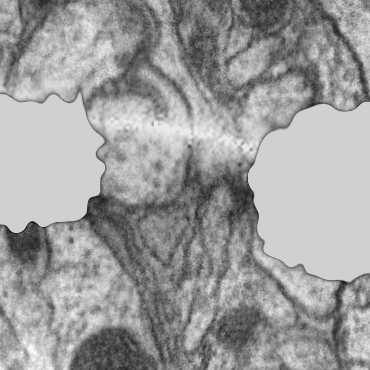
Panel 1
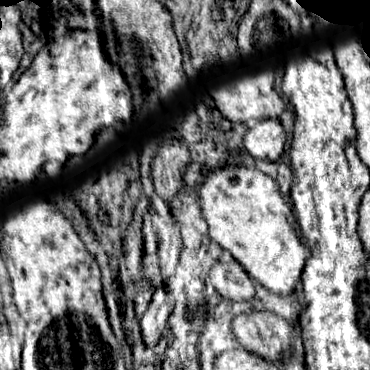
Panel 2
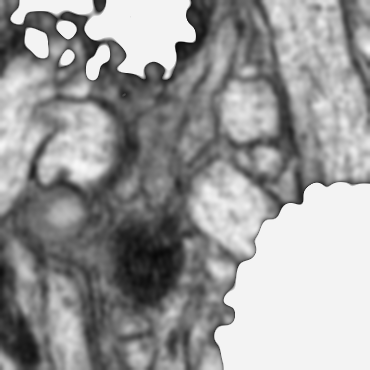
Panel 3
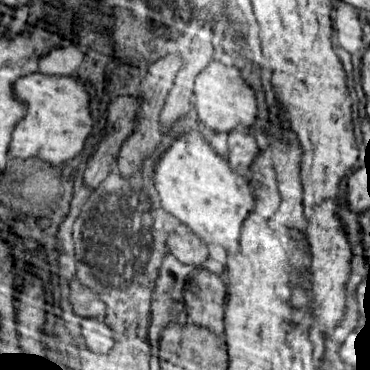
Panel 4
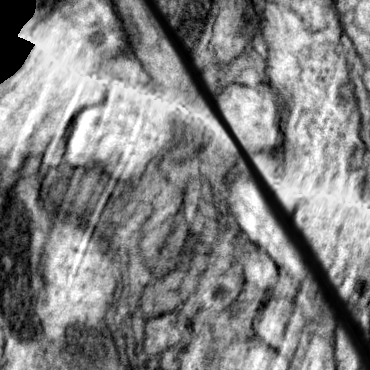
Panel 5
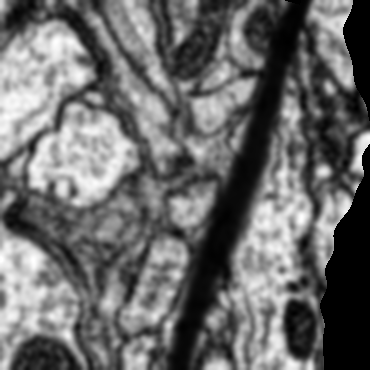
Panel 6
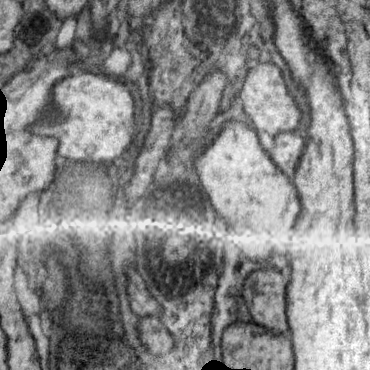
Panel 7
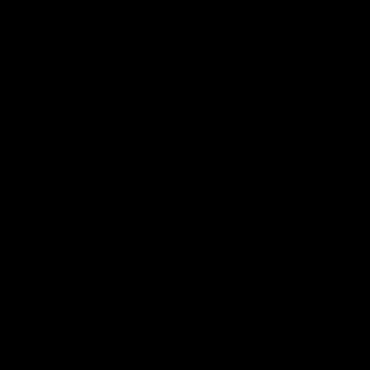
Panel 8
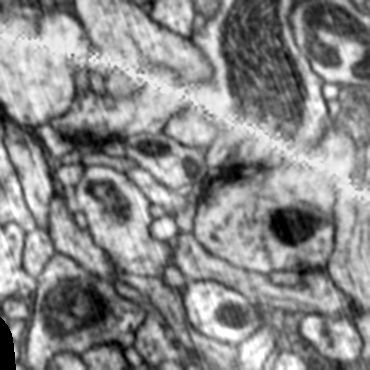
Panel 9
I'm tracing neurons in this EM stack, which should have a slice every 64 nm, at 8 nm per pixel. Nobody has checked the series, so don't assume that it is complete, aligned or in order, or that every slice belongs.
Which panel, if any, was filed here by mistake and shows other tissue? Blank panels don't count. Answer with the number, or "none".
9

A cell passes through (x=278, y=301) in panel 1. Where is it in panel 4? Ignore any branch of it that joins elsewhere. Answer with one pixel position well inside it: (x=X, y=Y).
(x=189, y=250)

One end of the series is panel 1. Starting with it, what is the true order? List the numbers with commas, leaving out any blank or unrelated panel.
1, 2, 6, 5, 3, 4, 7

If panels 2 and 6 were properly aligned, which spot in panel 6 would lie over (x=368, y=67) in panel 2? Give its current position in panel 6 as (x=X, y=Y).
(x=331, y=116)

